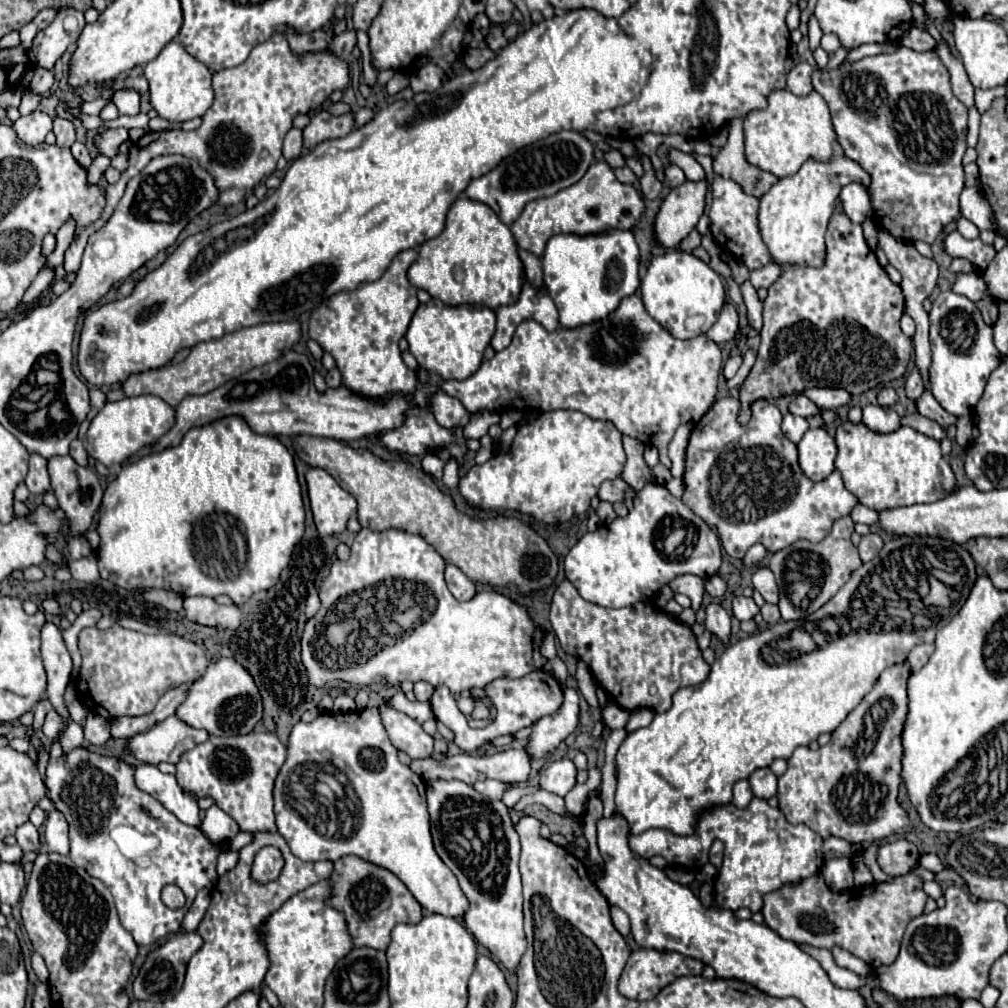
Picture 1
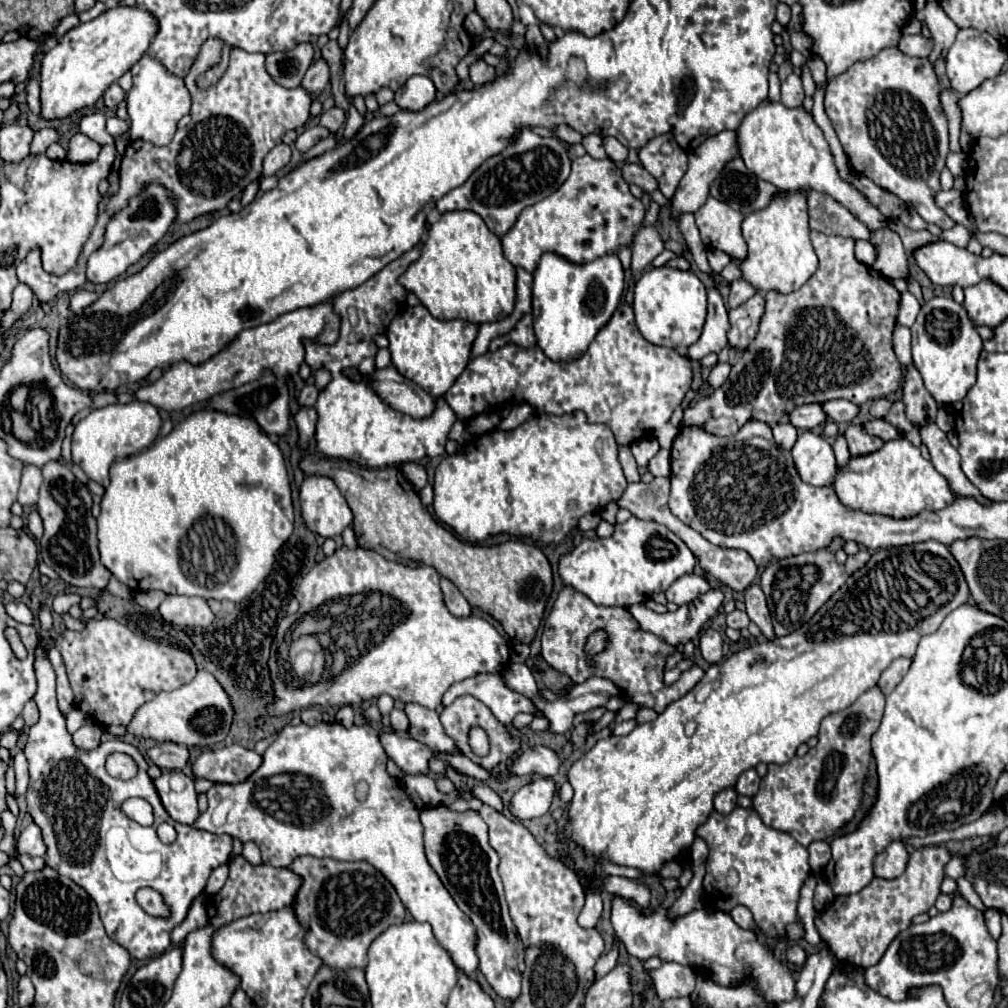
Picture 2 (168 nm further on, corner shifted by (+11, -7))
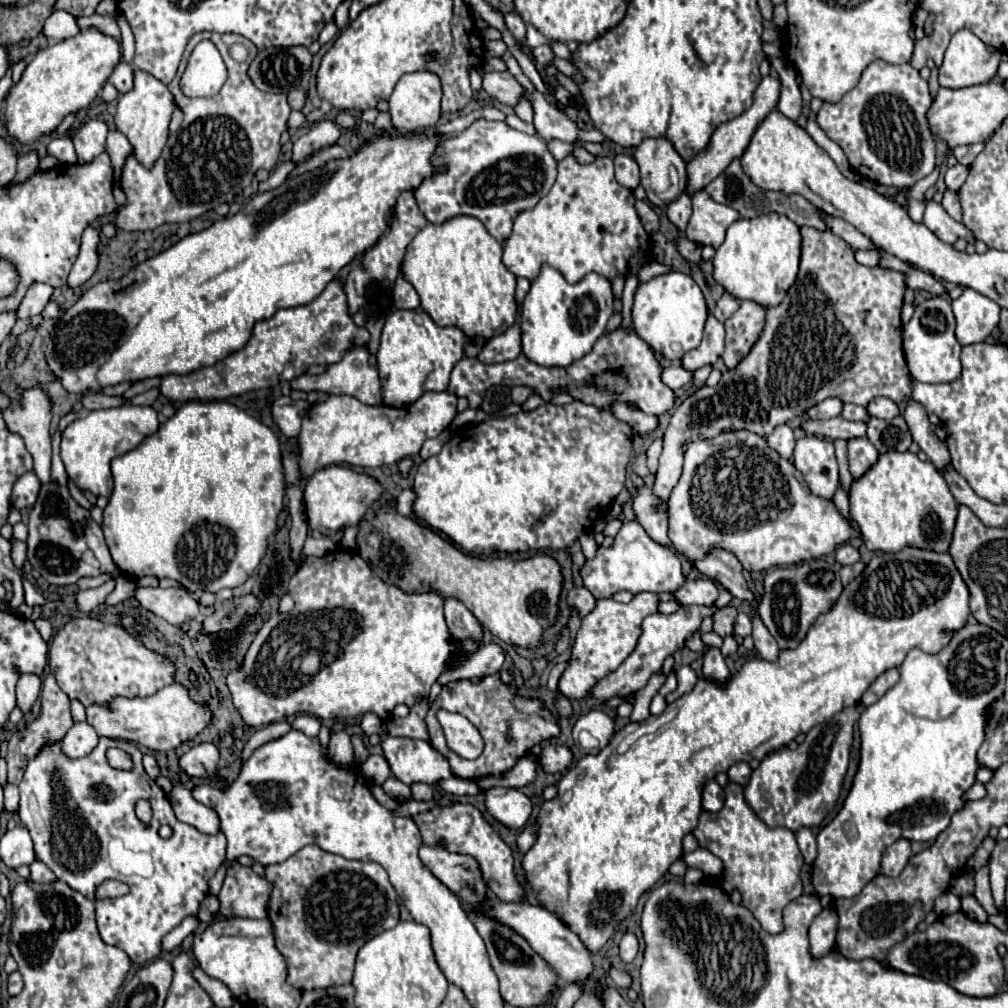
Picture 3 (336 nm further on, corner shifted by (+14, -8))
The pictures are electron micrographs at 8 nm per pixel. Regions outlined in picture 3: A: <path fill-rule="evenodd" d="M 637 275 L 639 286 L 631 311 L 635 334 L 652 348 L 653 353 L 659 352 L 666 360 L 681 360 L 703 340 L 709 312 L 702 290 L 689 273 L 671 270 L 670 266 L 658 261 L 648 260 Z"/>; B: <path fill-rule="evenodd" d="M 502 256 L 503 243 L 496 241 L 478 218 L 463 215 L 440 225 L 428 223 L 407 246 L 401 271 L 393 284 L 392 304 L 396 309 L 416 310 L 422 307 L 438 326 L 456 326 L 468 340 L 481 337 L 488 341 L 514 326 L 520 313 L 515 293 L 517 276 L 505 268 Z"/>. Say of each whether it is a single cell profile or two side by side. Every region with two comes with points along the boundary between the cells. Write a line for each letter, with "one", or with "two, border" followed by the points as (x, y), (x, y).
A: two, border (671, 270), (655, 275), (639, 283)
B: two, border (401, 270), (403, 277), (415, 289), (421, 306)

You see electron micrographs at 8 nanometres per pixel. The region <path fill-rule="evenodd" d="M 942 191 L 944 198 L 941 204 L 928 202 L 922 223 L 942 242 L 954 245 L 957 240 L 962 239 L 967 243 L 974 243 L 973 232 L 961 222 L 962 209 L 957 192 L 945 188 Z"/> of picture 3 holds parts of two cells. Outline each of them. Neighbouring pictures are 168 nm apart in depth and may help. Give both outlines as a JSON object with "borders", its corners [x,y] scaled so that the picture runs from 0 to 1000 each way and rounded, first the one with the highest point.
{"borders":[[[[937,187],[935,188],[937,191],[937,196],[935,196],[934,204],[937,205],[938,211],[942,213],[946,218],[954,219],[954,207],[952,204],[952,199],[950,199],[949,190],[944,190],[944,188],[939,188]]],[[[921,200],[916,212],[915,221],[930,236],[940,242],[946,243],[949,238],[954,237],[959,241],[966,241],[967,235],[965,230],[938,211],[933,201]]]]}

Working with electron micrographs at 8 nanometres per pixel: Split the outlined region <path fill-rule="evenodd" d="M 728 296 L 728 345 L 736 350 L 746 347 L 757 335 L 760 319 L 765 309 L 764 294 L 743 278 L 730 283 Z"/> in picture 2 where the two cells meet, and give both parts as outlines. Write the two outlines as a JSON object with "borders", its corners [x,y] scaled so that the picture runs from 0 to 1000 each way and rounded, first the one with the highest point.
{"borders":[[[[737,276],[726,279],[726,281],[724,281],[724,286],[725,290],[723,290],[721,300],[724,306],[733,305],[733,303],[739,301],[739,299],[749,294],[749,291],[753,290],[749,284],[745,283],[743,279]]],[[[753,289],[733,305],[723,306],[724,326],[721,329],[721,337],[725,345],[740,347],[740,344],[747,338],[751,332],[759,302],[758,292]]]]}

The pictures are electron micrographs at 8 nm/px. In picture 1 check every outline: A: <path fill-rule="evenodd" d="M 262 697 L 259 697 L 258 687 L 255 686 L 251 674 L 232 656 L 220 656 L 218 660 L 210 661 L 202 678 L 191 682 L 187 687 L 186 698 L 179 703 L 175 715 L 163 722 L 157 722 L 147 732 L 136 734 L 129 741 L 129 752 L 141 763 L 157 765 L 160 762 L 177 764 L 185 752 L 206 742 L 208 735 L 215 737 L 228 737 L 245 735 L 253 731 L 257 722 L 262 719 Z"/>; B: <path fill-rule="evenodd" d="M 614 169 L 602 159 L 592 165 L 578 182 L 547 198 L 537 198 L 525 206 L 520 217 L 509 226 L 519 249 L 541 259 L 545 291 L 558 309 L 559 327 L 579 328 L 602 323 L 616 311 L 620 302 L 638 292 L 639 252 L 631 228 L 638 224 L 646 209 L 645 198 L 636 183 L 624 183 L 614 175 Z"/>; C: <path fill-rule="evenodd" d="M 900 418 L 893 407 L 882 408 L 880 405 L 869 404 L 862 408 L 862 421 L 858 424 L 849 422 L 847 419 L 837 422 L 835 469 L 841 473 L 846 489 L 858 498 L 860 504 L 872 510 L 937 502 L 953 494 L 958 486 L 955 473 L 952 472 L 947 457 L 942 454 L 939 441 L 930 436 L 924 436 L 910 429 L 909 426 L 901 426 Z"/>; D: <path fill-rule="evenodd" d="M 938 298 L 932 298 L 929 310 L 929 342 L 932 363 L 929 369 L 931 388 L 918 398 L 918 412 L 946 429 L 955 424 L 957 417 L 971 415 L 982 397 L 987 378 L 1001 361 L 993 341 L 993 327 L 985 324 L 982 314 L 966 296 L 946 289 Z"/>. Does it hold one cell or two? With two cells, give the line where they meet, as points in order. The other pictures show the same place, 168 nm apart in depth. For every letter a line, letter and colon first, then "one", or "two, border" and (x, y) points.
A: two, border (175, 714), (186, 724), (201, 728), (208, 734)
B: two, border (630, 230), (613, 228), (602, 233), (588, 235), (556, 233), (546, 243), (541, 259)
C: two, border (860, 421), (869, 429), (880, 433), (887, 433), (901, 427)
D: two, border (929, 390), (931, 395), (956, 417)

